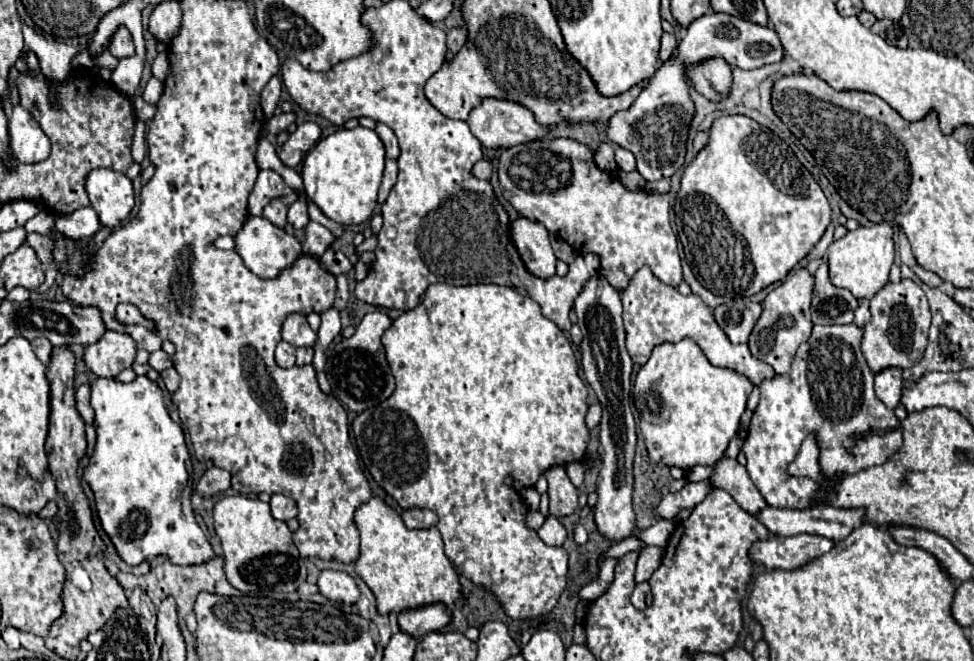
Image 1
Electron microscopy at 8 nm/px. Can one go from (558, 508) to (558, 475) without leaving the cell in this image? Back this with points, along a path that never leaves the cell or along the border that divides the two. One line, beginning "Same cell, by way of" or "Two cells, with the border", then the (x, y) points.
Same cell, by way of (554, 496)

